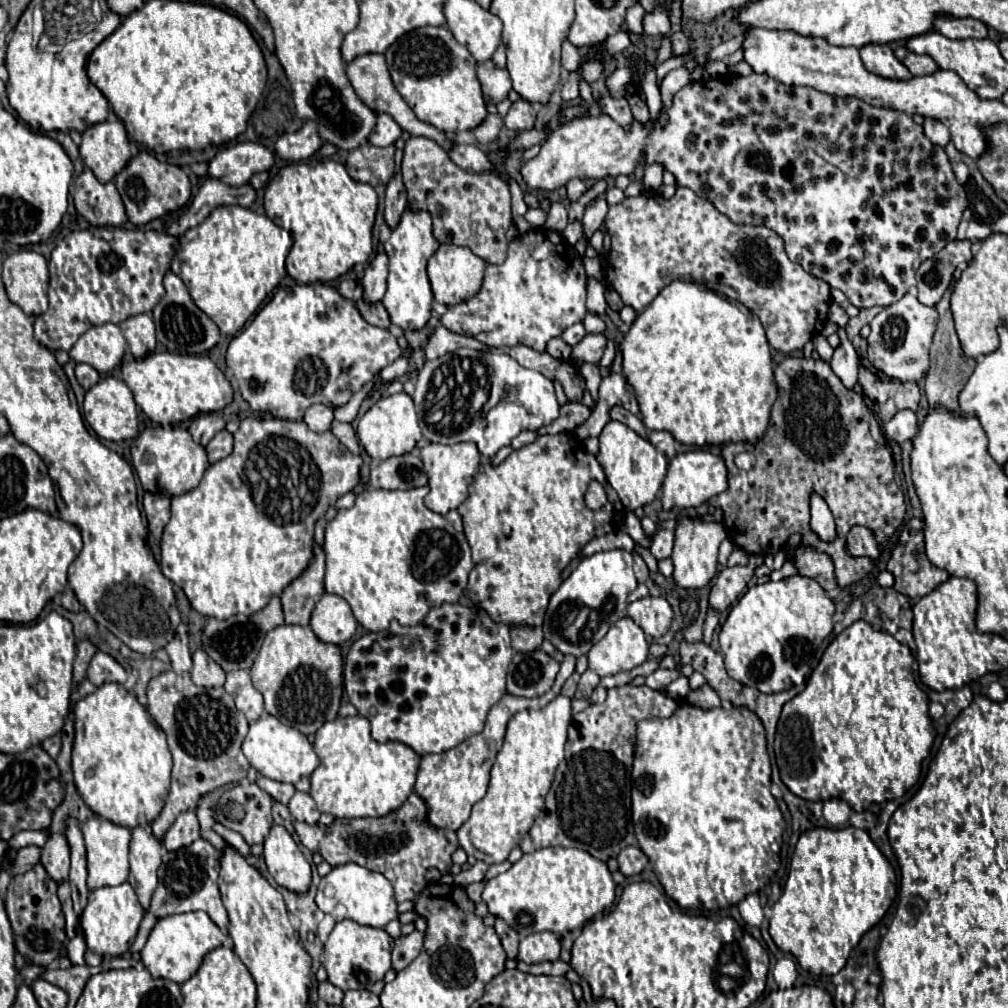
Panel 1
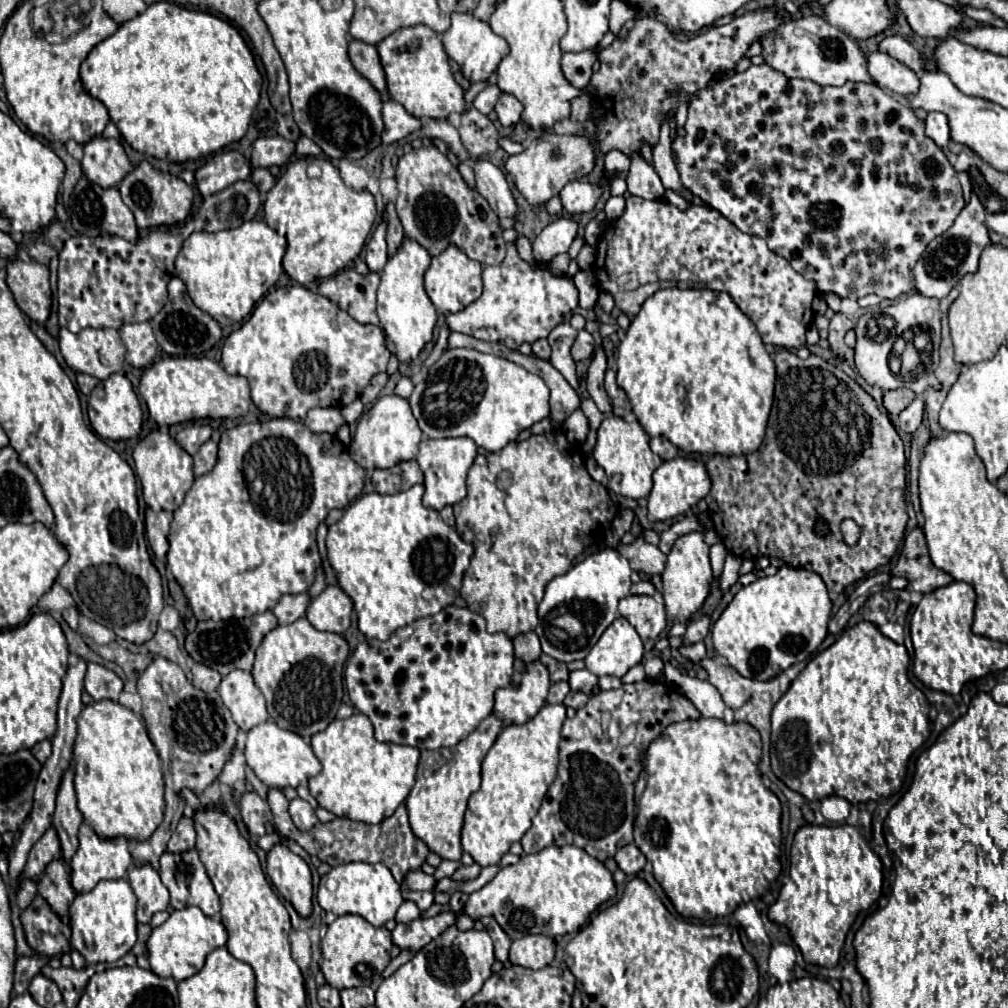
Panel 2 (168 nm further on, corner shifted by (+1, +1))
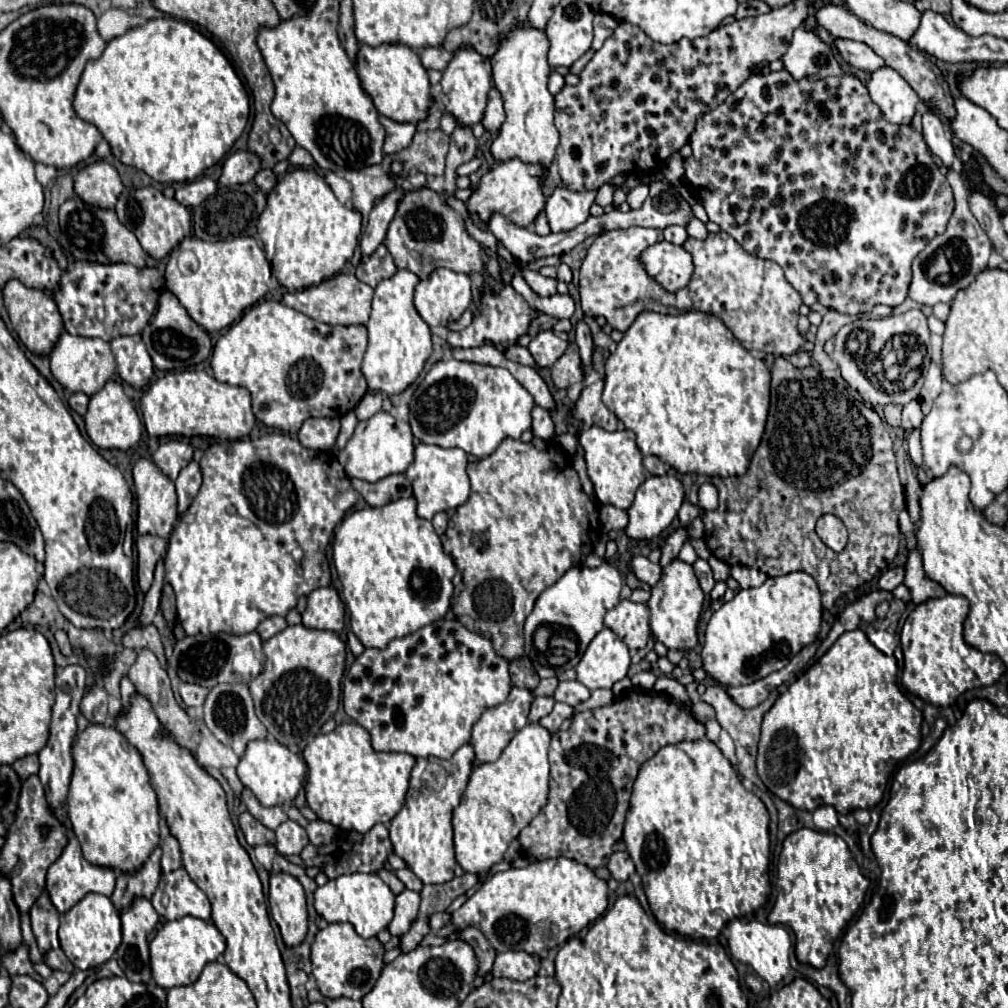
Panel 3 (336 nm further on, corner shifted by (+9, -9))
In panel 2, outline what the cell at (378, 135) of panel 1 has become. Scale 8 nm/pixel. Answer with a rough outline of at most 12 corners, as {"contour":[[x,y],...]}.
{"contour":[[383,102],[383,144],[421,128],[399,102]]}

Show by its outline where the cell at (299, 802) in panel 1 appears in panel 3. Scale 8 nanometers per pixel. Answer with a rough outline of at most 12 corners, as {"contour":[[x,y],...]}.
{"contour":[[293,820],[275,830],[279,854],[299,854],[307,844],[307,832]]}

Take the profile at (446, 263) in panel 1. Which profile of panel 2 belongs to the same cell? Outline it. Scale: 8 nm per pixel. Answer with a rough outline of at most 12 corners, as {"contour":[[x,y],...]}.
{"contour":[[449,246],[431,260],[425,292],[437,312],[481,296],[481,264]]}

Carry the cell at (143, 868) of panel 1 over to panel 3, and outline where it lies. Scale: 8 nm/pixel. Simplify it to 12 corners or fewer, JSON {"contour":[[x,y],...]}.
{"contour":[[147,898],[121,914],[115,958],[131,982],[151,978],[147,936],[159,914]]}

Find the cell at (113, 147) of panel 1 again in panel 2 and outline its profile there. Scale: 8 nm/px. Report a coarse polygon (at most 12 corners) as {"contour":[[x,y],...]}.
{"contour":[[97,136],[83,150],[83,174],[119,186],[133,168],[119,140]]}

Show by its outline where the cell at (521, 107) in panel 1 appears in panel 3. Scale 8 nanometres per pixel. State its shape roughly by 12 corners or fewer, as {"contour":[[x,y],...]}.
{"contour":[[495,88],[489,90],[481,124],[497,132],[505,122],[503,100]]}

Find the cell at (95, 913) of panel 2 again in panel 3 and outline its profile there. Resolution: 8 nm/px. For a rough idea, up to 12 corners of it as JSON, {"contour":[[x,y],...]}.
{"contour":[[87,894],[59,926],[79,970],[111,960],[121,944],[113,900]]}

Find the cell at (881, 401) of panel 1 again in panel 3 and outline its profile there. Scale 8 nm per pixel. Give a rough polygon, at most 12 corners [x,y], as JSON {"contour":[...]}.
{"contour":[[887,404],[883,408],[889,426],[901,424],[899,404]]}

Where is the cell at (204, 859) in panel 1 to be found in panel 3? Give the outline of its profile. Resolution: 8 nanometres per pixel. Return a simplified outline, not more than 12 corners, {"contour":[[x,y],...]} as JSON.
{"contour":[[185,868],[163,874],[151,902],[167,920],[211,918]]}

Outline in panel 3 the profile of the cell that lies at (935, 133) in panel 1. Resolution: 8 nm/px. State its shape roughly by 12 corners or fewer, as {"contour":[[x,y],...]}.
{"contour":[[923,114],[929,150],[951,168],[955,148],[939,116]]}

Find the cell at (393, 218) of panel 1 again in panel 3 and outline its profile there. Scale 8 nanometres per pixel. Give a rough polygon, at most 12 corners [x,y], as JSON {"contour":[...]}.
{"contour":[[387,246],[357,266],[357,278],[375,288],[395,274]]}

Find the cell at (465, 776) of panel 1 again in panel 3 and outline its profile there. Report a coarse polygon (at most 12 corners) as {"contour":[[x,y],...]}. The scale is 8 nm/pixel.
{"contour":[[475,750],[419,758],[393,850],[423,884],[453,878],[451,816]]}

